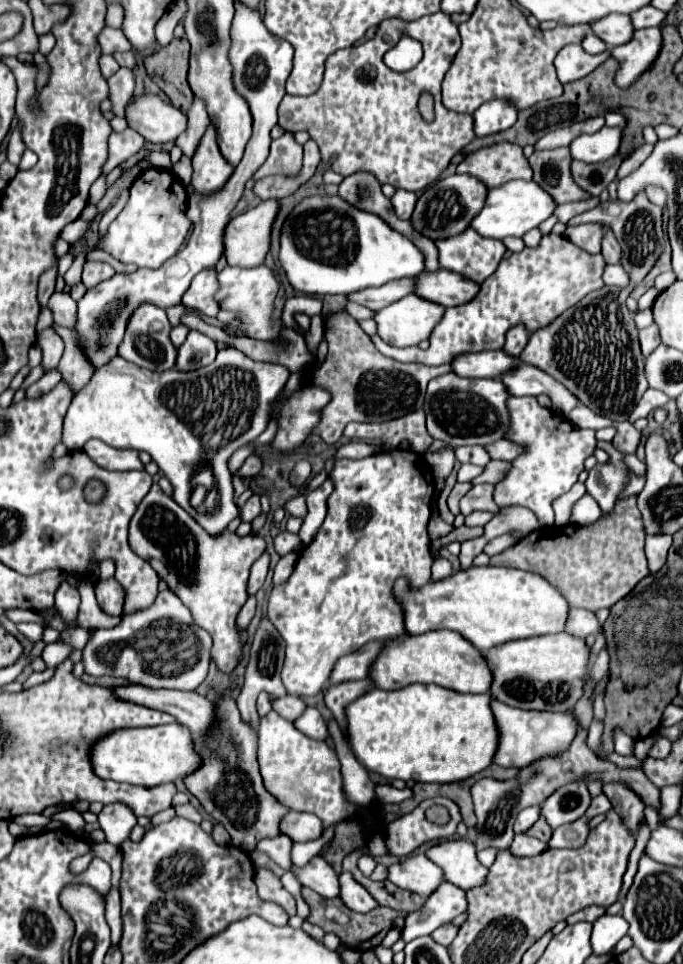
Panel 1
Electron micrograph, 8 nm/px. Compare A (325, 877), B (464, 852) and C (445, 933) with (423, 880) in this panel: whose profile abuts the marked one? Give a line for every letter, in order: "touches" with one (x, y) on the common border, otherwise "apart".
A: apart
B: touches (436, 865)
C: apart

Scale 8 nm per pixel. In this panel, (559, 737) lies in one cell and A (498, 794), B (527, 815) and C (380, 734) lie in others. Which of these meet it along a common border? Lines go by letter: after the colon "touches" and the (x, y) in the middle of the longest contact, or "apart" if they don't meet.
A: touches (553, 757)
B: apart
C: touches (498, 730)

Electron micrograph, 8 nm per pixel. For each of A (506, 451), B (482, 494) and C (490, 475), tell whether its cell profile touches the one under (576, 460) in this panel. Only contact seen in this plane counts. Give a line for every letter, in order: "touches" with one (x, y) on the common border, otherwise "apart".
A: touches (518, 443)
B: touches (493, 493)
C: touches (506, 476)

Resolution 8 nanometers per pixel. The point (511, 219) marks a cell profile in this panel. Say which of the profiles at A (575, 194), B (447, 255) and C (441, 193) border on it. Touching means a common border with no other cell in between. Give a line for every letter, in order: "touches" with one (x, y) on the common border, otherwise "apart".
A: touches (545, 190)
B: touches (484, 235)
C: touches (482, 208)

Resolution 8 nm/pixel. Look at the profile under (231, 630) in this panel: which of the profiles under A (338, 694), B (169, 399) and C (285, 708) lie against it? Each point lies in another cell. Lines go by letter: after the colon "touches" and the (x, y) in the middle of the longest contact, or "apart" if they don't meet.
A: apart
B: touches (195, 520)
C: apart

